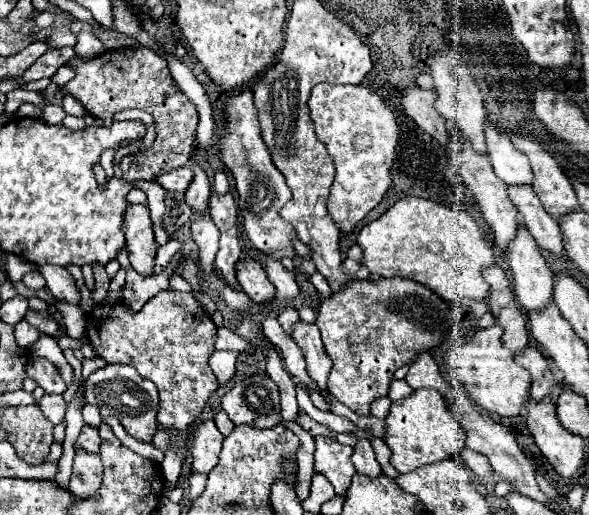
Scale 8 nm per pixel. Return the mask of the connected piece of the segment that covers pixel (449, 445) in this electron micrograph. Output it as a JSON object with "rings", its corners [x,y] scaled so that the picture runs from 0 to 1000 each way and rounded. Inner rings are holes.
{"rings":[[[705,757],[684,777],[664,784],[660,808],[654,812],[650,858],[664,874],[664,905],[681,920],[701,917],[722,901],[735,901],[756,889],[769,889],[789,866],[789,839],[772,804],[759,792],[756,777],[739,757]]]}

